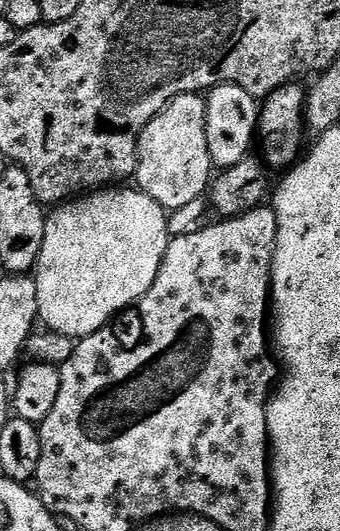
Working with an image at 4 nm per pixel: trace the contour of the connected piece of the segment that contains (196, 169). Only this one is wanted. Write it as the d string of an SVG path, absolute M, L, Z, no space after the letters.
M185 94L173 98L139 136L139 165L134 183L164 210L174 210L200 199L213 180L209 145L205 142L207 102L202 95Z

